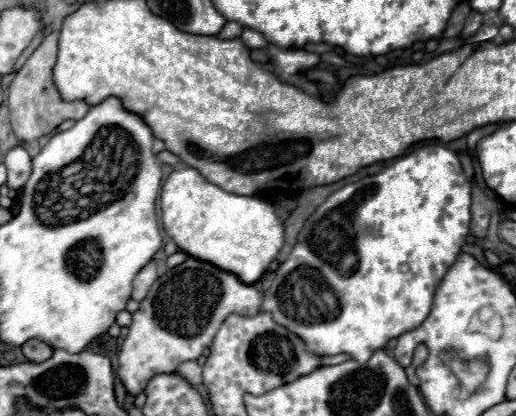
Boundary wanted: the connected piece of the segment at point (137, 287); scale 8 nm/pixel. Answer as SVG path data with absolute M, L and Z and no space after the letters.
M150 261L136 277L134 277L134 281L132 281L132 299L136 299L136 301L142 301L144 297L146 297L146 293L148 293L148 289L152 287L152 283L156 281L156 265Z

